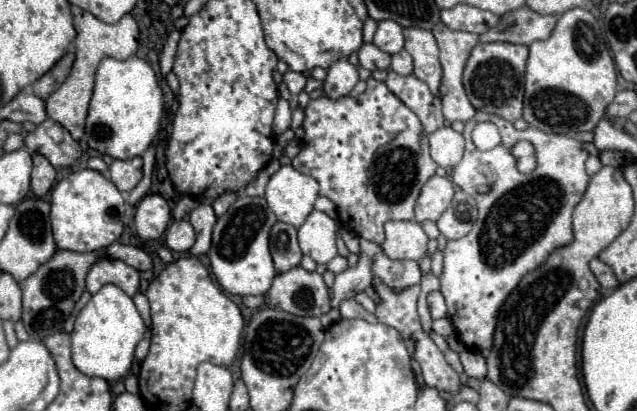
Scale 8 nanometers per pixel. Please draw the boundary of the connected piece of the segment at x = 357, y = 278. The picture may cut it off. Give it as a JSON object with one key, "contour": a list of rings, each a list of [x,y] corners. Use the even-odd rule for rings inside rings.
{"contour":[[[360,239],[360,259],[358,259],[358,265],[356,267],[350,267],[346,269],[344,273],[336,275],[336,281],[332,285],[332,293],[334,293],[334,299],[332,299],[332,307],[338,307],[342,299],[350,299],[354,297],[356,293],[368,289],[372,285],[372,279],[374,279],[374,273],[372,273],[372,257],[376,253],[380,253],[380,245],[378,243],[372,243],[368,239]]]}

